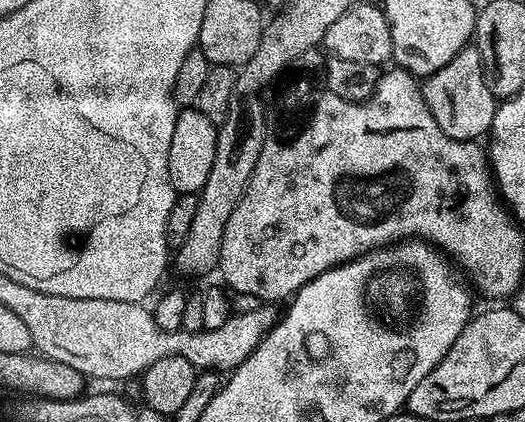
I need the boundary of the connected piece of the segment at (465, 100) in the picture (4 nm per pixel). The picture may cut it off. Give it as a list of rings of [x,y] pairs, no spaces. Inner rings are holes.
[[[476,45],[463,48],[443,69],[428,76],[423,83],[423,94],[439,129],[443,129],[447,137],[477,141],[482,138],[480,135],[488,136],[492,132],[499,99],[493,93],[485,62]]]

